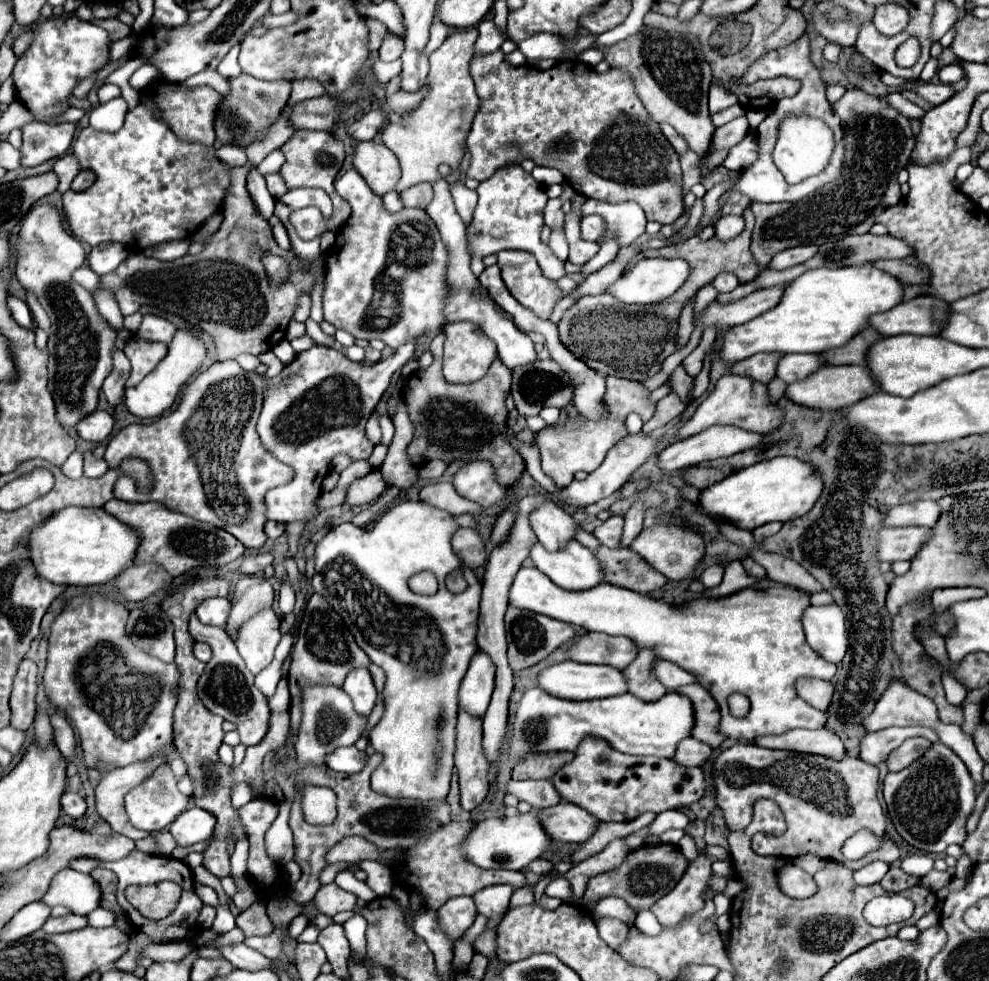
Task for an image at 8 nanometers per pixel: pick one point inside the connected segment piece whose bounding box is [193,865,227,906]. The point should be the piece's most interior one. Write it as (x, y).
(201, 875)

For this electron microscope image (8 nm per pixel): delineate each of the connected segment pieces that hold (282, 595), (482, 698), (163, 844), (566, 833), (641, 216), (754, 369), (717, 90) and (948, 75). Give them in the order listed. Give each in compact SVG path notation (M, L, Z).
M281 584L281 592L279 592L279 608L281 608L281 614L289 614L293 612L293 604L295 604L295 592L289 584Z
M477 652L459 688L459 708L475 718L483 718L493 692L493 676L493 662L485 652Z
M167 830L167 832L159 832L159 834L155 834L155 838L157 838L157 844L159 844L159 854L171 854L171 850L175 848L175 838L171 836L171 832Z
M561 802L557 806L539 810L539 820L553 840L571 844L587 842L601 824L601 820L595 820L595 816L591 816L587 810L571 802Z
M587 200L583 204L583 214L599 214L605 218L607 234L599 242L605 242L613 232L617 232L619 244L629 246L645 232L645 212L635 202L609 204L603 200Z
M761 352L761 354L755 354L747 360L741 360L739 364L733 364L731 372L733 374L743 374L743 376L749 376L751 380L759 380L763 384L769 384L771 378L775 376L775 364L779 362L779 356L783 354L769 354L769 352Z
M715 84L711 86L709 90L709 112L715 114L715 112L721 112L729 106L735 106L737 104L737 96L731 94L729 90L725 90L721 84Z
M949 64L949 66L943 66L943 68L939 70L939 80L945 82L945 84L955 84L955 82L959 82L963 76L965 76L965 72L963 72L963 68L961 68L959 64Z

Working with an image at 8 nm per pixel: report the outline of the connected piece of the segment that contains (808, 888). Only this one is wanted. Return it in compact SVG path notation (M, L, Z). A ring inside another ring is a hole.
M785 864L779 868L777 884L781 892L791 898L809 898L817 892L817 884L813 876L795 864Z

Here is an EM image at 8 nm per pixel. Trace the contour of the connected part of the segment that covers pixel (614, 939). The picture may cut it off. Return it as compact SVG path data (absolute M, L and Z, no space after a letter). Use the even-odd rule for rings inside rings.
M601 918L597 922L597 930L599 930L599 936L613 948L617 950L617 946L621 944L621 940L627 938L627 924L621 922L621 920L615 920L615 918Z

